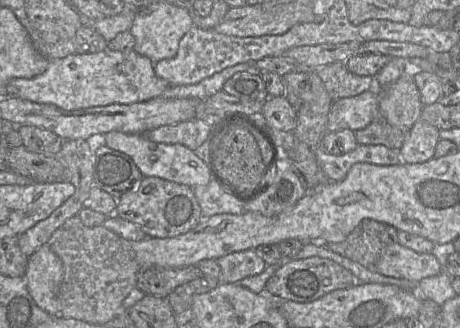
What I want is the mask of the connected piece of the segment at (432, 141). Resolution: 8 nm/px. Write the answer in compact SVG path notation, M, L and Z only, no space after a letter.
M419 120L406 133L399 150L403 163L424 163L434 158L439 139L439 129Z

